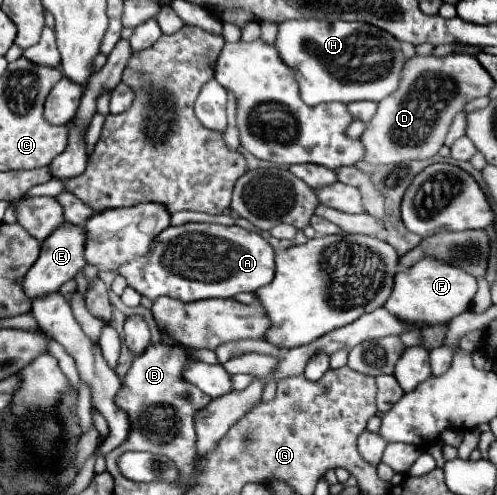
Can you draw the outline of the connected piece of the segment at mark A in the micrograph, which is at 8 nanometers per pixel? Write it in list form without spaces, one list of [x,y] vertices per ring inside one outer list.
[[[187,223],[161,231],[153,239],[145,261],[143,257],[137,257],[125,263],[117,273],[125,275],[127,283],[151,301],[161,295],[169,295],[181,301],[235,297],[243,291],[257,291],[259,287],[273,281],[275,251],[259,233],[247,231],[243,227]]]

